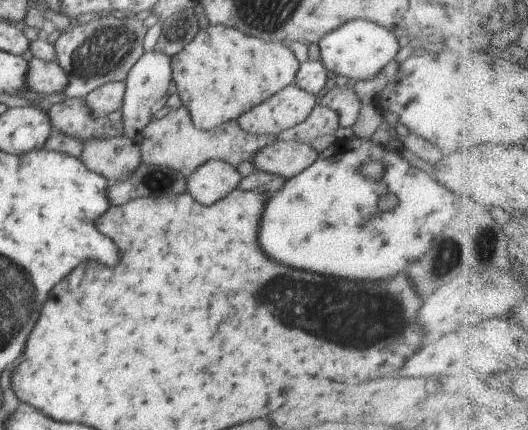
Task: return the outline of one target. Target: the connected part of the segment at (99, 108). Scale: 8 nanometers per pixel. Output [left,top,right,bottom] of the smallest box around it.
[84,81,125,118]

